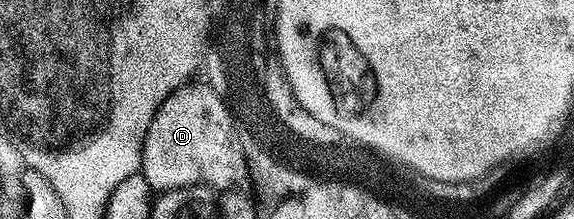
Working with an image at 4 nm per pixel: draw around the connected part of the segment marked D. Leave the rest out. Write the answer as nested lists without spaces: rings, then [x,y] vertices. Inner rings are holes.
[[[193,80],[187,86],[180,86],[158,108],[142,148],[140,173],[144,175],[153,191],[177,190],[183,186],[203,184],[220,190],[236,188],[240,181],[249,177],[249,169],[236,137],[234,114],[228,111],[225,99],[216,99],[214,88],[207,81]]]

